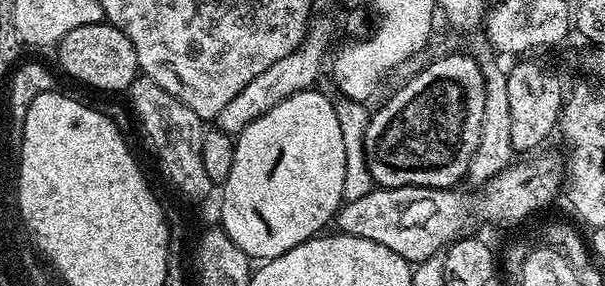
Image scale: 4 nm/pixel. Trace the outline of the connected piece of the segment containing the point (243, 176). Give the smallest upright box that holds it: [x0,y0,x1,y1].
[219,90,347,262]

